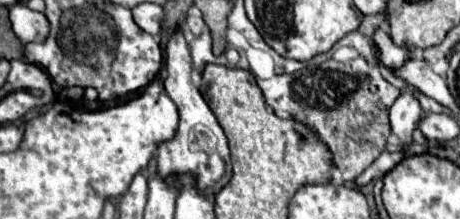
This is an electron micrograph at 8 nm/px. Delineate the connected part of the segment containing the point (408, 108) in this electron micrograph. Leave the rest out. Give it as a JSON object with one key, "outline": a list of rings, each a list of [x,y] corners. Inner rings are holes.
{"outline":[[[411,93],[399,95],[399,99],[389,109],[391,133],[397,137],[397,143],[405,149],[405,155],[423,155],[427,153],[425,145],[419,145],[413,139],[413,131],[421,117],[421,107]]]}

